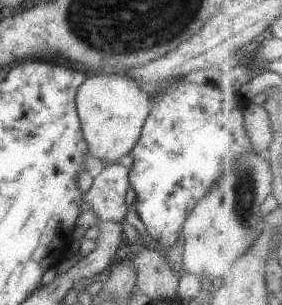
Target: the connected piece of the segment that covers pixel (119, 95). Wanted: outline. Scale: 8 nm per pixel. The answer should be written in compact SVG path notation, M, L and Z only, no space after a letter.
M104 71L89 72L85 81L78 87L78 90L76 91L75 94L76 112L81 124L81 129L83 131L83 139L87 144L88 156L100 159L100 161L105 161L107 166L108 164L117 164L120 157L124 158L124 156L128 155L128 153L134 148L136 141L138 141L142 125L144 124L144 121L146 120L146 117L150 112L149 103L150 103L150 96L147 95L146 92L143 92L140 86L138 86L132 79L129 79L125 75L125 73L106 73Z

